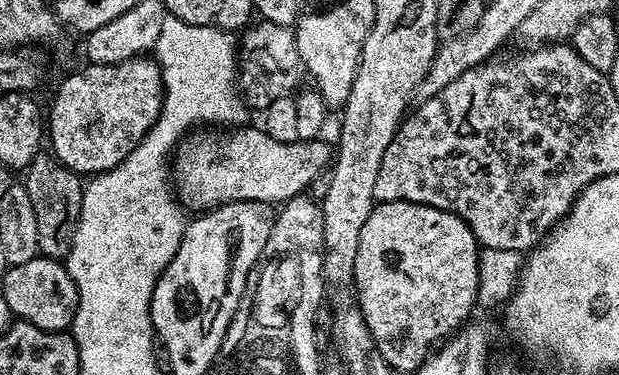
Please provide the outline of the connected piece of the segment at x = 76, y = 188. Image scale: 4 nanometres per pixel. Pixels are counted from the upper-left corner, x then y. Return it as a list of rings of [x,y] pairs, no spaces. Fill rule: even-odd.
[[[41,153],[32,158],[32,164],[26,168],[22,186],[34,205],[34,221],[38,221],[38,245],[40,255],[63,260],[72,247],[72,238],[76,232],[76,222],[82,209],[84,183],[81,176],[62,165],[51,153]]]

